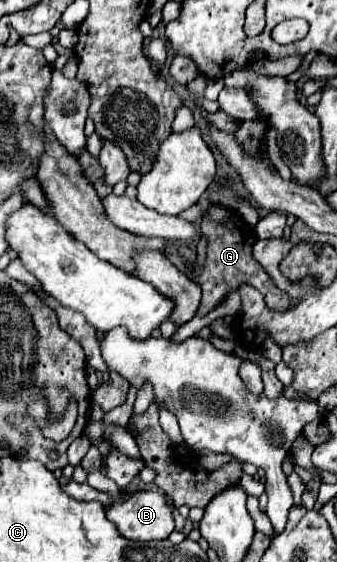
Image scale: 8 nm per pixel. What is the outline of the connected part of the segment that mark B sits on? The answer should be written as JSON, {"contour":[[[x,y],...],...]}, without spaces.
{"contour":[[[137,491],[125,503],[123,501],[113,503],[107,509],[107,519],[115,523],[115,527],[125,539],[133,539],[133,541],[161,541],[167,539],[175,529],[173,509],[161,491]]]}

